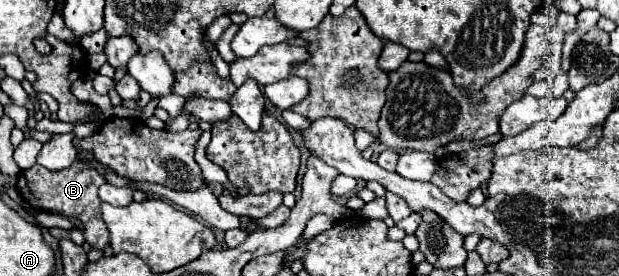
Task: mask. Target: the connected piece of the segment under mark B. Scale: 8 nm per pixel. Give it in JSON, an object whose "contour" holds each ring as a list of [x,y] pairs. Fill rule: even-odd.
{"contour":[[[36,164],[19,173],[16,189],[22,195],[22,199],[36,211],[48,211],[48,213],[62,215],[66,219],[78,219],[84,225],[86,241],[94,249],[104,251],[110,245],[110,233],[102,221],[102,215],[100,215],[102,201],[98,197],[98,189],[104,183],[106,183],[106,179],[102,179],[102,175],[98,175],[98,171],[86,169],[82,165],[70,165],[66,169],[53,172]]]}

